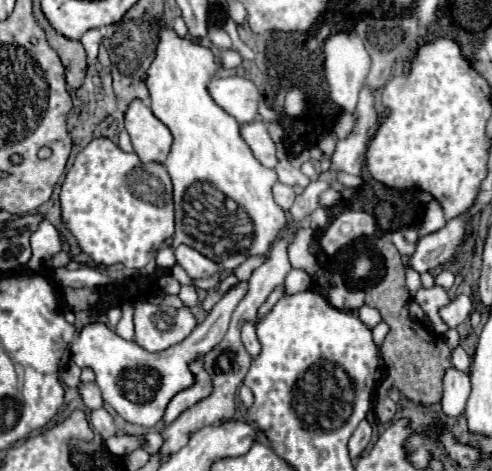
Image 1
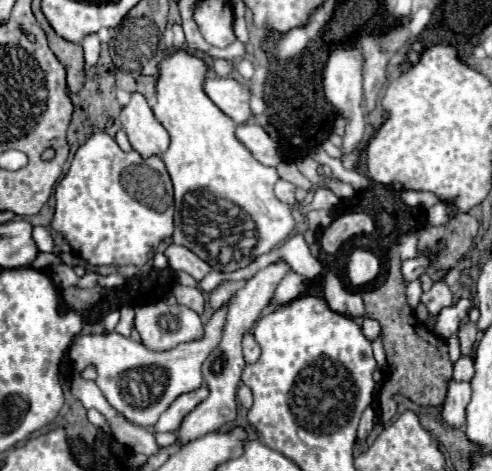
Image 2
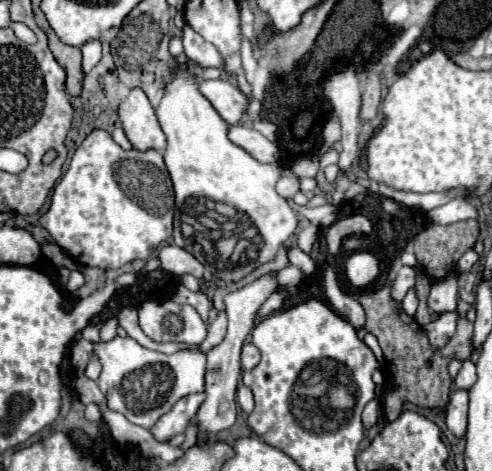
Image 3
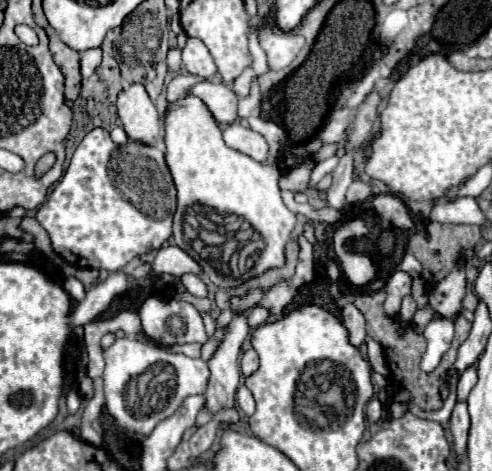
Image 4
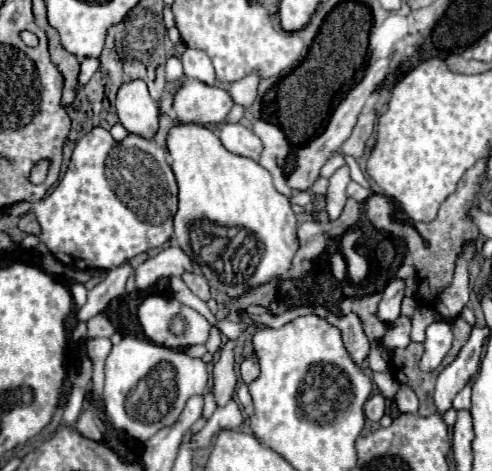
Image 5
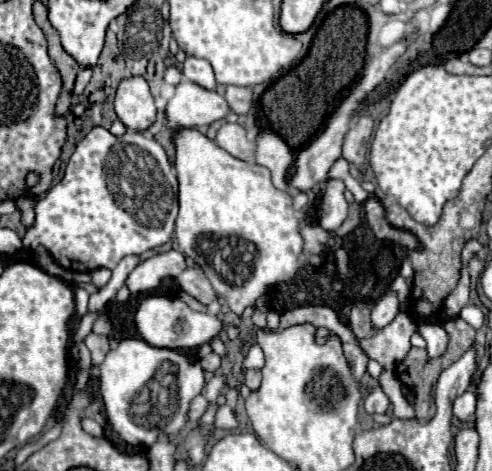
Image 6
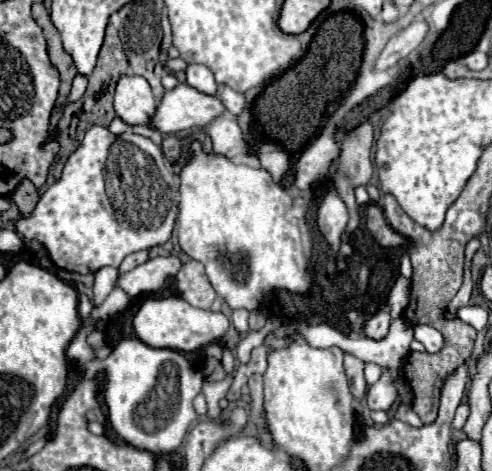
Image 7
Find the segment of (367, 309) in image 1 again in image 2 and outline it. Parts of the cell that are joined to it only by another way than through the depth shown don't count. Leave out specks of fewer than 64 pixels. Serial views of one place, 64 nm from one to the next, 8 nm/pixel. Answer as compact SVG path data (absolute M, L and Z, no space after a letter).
M364 314L364 318L362 318L362 332L366 334L368 340L374 340L378 336L378 332L380 332L378 320L372 318L372 316L368 316L368 314Z

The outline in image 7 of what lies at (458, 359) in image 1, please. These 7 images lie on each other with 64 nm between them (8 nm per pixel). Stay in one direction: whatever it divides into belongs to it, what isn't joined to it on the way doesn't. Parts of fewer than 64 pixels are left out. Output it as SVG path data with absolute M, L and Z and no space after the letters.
M464 400L464 402L460 402L460 406L456 408L456 416L454 416L454 422L452 422L452 426L454 426L454 428L458 428L458 430L462 430L462 426L466 424L468 412L470 412L470 408L468 408L468 402L466 402L466 400Z

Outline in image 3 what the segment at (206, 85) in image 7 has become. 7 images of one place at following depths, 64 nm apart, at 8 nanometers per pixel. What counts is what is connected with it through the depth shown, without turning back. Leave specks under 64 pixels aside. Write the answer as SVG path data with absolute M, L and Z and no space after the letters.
M188 24L182 30L184 36L184 54L188 56L188 60L192 64L200 64L204 68L210 66L220 66L220 52L216 52L216 48L212 44L208 44L198 32L192 32L192 28L188 28Z

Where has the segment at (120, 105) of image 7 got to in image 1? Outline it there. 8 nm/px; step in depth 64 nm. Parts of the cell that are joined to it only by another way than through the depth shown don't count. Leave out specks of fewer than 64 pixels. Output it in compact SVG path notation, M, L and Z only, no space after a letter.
M134 100L126 114L126 130L132 138L134 152L140 156L144 164L158 162L164 164L166 156L172 148L172 134L170 130L152 114L148 106L144 106L140 100Z

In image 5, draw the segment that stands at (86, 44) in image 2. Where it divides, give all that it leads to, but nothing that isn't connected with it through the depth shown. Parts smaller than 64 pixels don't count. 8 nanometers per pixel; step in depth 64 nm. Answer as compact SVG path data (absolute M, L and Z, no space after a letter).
M86 56L80 60L80 86L84 86L90 80L90 76L96 72L98 66L100 66L100 60L92 56Z

